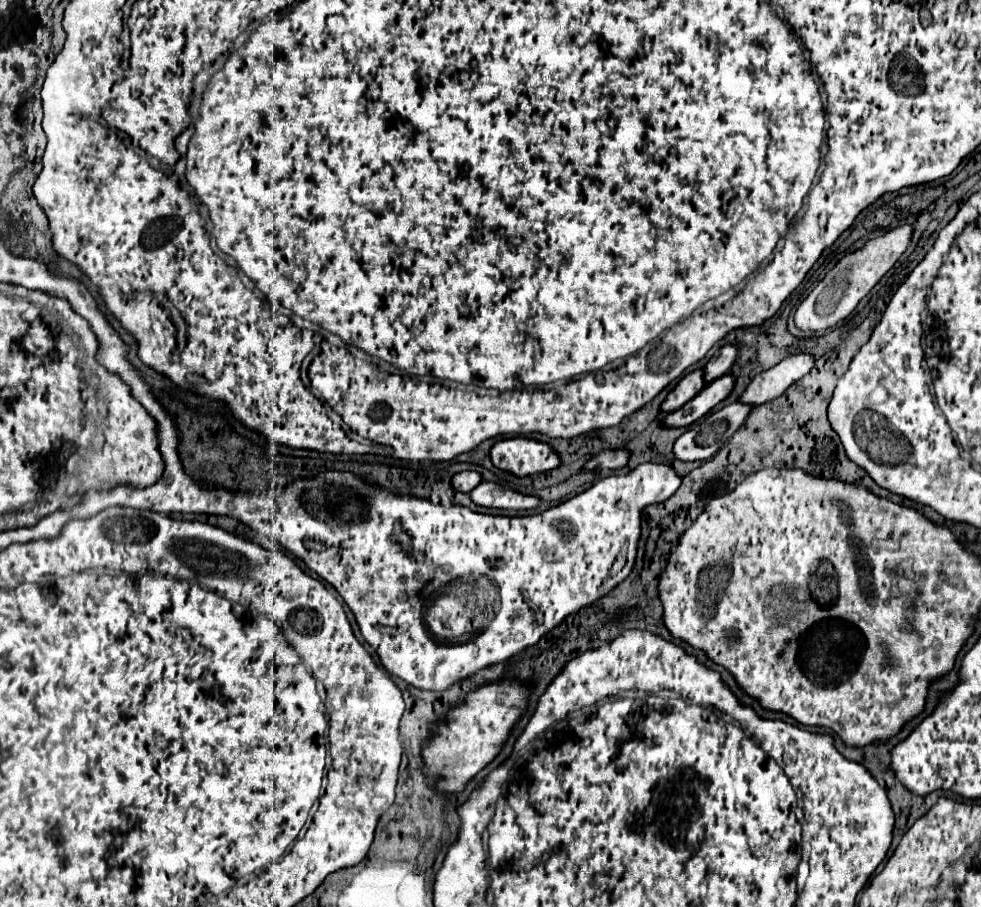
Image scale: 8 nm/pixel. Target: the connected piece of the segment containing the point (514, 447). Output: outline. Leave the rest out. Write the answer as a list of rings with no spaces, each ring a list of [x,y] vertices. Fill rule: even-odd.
[[[507,438],[495,442],[491,448],[491,462],[503,472],[511,472],[519,478],[535,476],[559,466],[559,456],[551,446],[529,438]]]

